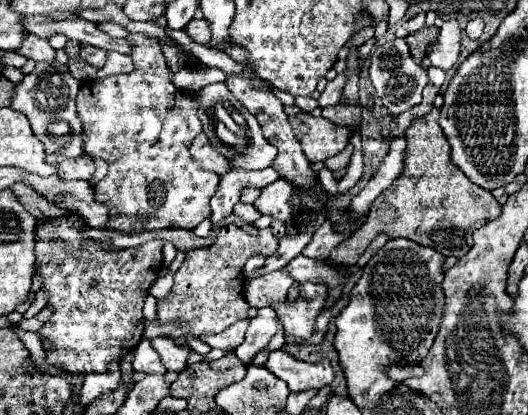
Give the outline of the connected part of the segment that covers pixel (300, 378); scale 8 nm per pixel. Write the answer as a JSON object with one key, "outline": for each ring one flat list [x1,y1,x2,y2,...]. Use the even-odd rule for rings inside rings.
{"outline":[[273,351,265,363,273,375,283,379,291,393,309,391,309,389,321,389,325,385,331,385,333,381,333,369,329,365,329,359,319,359,317,363,305,363,293,359,285,351]]}

